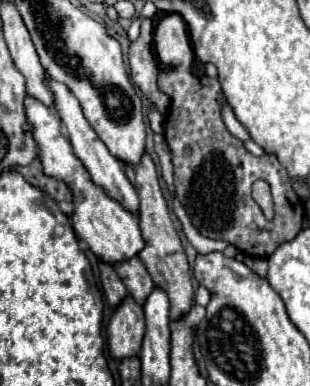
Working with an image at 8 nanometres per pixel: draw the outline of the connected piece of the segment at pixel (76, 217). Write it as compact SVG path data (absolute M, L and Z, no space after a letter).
M33 97L25 99L25 113L27 113L29 123L33 125L33 137L39 147L43 171L49 177L65 181L75 195L75 213L73 213L71 221L73 221L73 229L75 229L77 237L89 245L89 249L99 257L99 261L103 261L111 267L137 257L145 247L145 241L143 241L143 235L139 229L139 221L135 219L135 215L125 211L121 207L121 203L109 199L107 193L91 181L87 169L73 153L69 137L61 129L59 115Z

